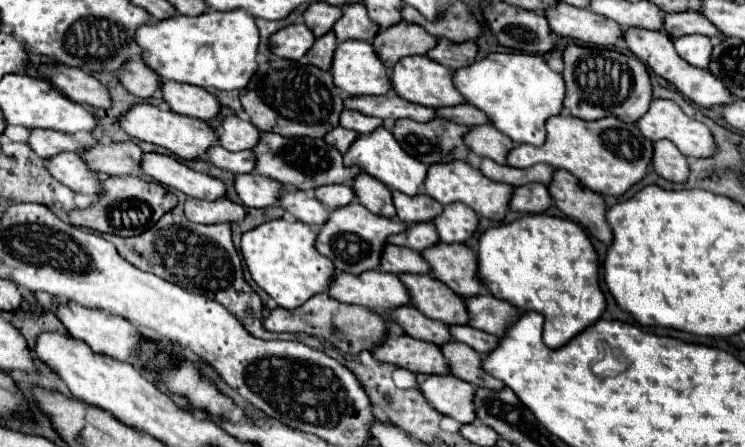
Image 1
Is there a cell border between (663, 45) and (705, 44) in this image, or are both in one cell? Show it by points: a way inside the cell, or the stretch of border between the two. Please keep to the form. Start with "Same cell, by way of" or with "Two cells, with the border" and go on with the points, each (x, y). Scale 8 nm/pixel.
Two cells, with the border (674, 39), (675, 50), (685, 62), (697, 68), (708, 69)

